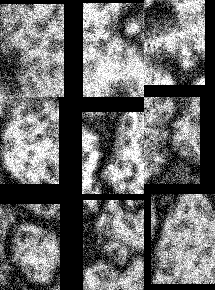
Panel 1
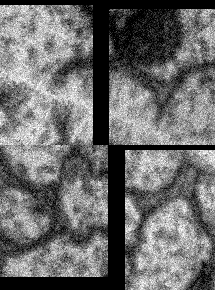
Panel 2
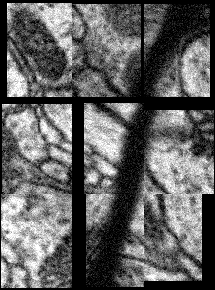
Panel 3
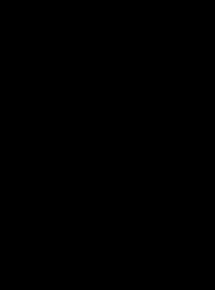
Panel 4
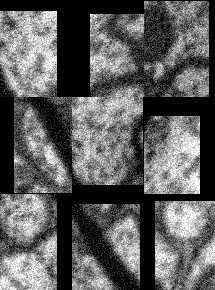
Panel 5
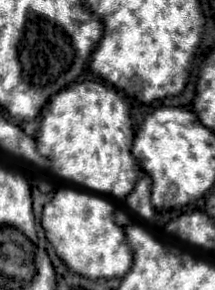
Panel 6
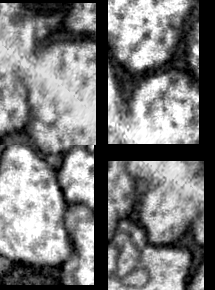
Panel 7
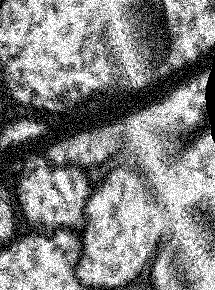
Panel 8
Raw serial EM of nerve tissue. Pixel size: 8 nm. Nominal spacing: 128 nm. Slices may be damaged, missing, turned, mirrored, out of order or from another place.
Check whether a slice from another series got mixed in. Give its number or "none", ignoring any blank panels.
3

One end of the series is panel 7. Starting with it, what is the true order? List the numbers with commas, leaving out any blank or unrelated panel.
7, 1, 5, 2, 8, 6

